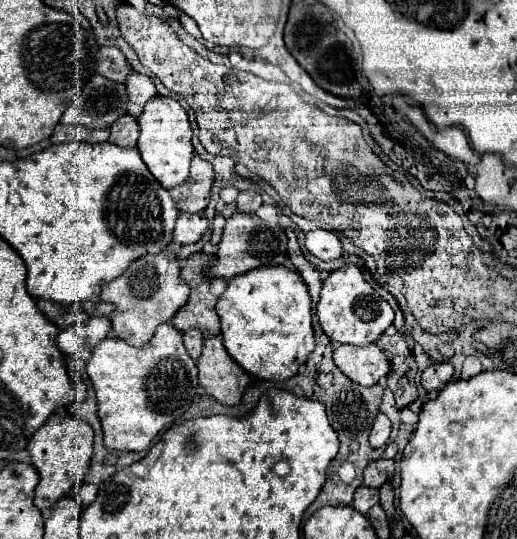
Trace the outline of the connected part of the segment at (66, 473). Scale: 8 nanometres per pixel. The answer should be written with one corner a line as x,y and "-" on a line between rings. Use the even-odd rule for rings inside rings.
53,415
35,435
33,439
29,441
27,445
27,451
31,453
31,463
33,467
39,471
39,485
35,489
35,507
39,511
45,511
45,509
51,509
61,497
69,495
71,489
79,487
83,481
85,481
85,475
89,471
89,465
91,465
91,457
93,457
93,429
89,423
81,421
81,419
75,419
71,415
67,415
65,419
61,415

